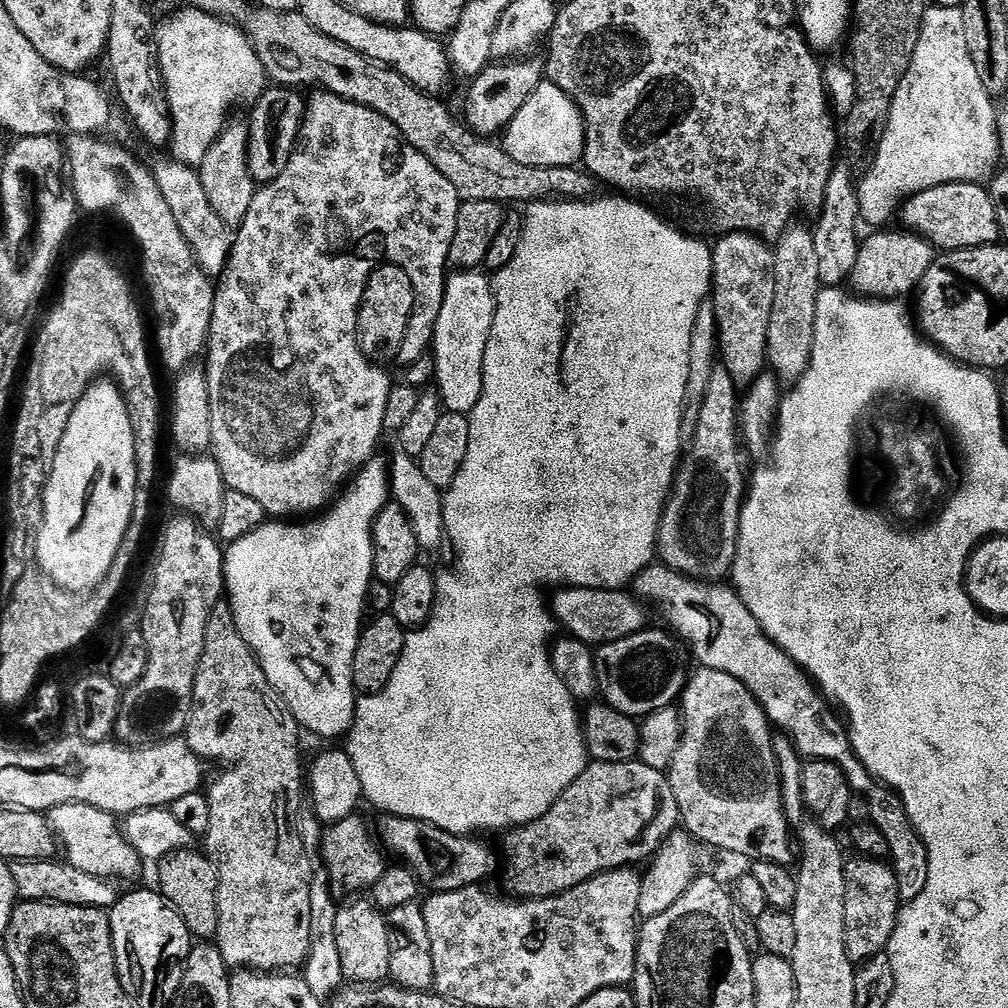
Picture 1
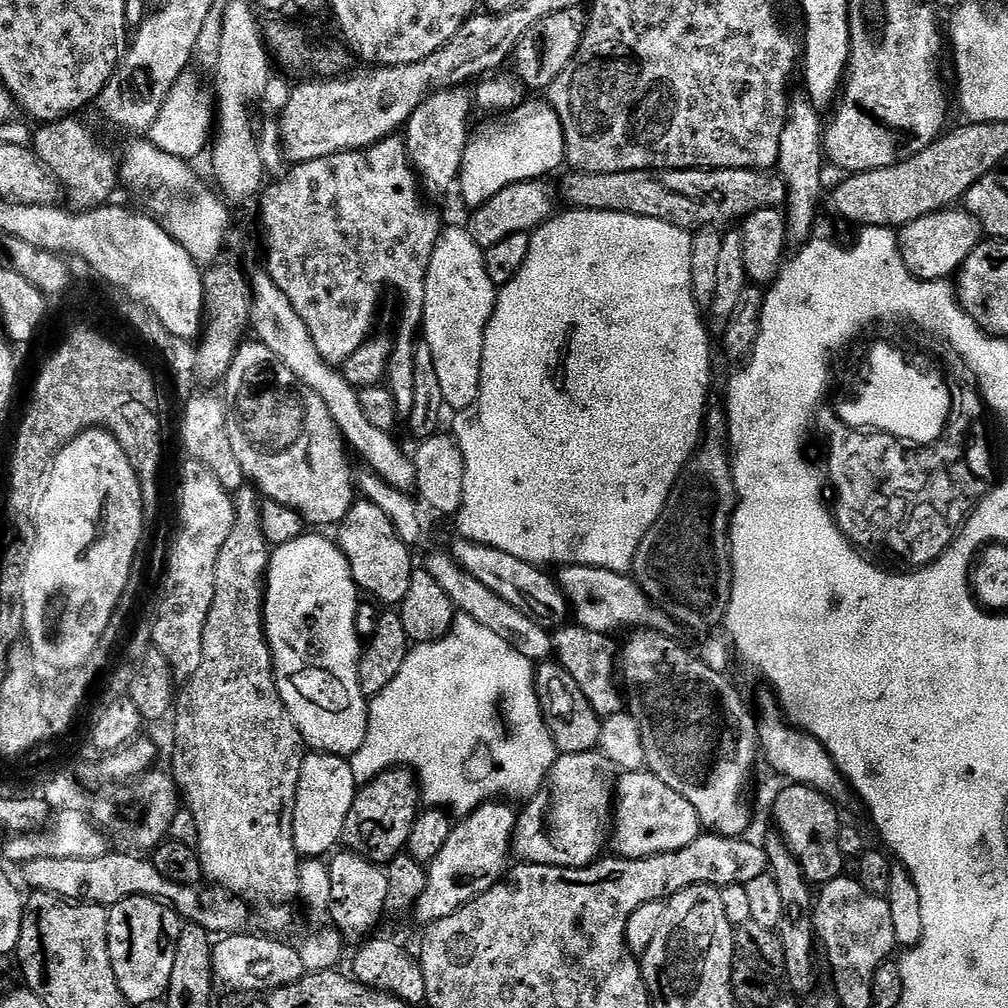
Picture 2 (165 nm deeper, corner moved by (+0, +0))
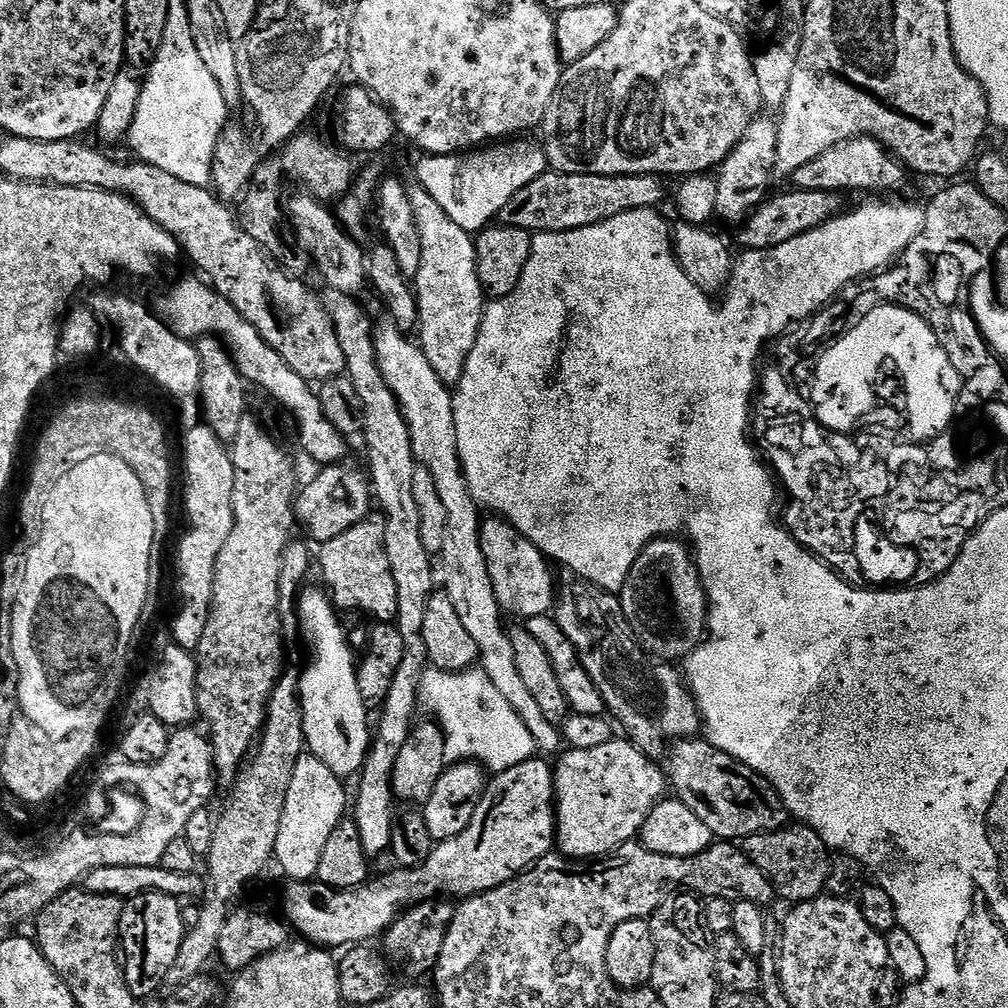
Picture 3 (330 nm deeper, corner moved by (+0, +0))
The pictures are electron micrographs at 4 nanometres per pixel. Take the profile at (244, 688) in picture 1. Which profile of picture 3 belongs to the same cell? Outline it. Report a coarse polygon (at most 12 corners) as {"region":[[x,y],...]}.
{"region":[[244,415],[234,526],[195,650],[231,785],[286,668],[278,578],[296,468]]}

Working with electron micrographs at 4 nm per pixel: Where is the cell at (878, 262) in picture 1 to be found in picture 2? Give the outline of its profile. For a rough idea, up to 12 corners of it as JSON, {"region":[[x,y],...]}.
{"region":[[966,210],[926,214],[899,229],[919,280],[959,273],[982,242]]}

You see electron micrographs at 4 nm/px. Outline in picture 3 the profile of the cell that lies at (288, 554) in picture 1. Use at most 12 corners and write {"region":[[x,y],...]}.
{"region":[[305,587],[298,628],[312,655],[299,673],[307,751],[336,776],[368,756],[341,613]]}

